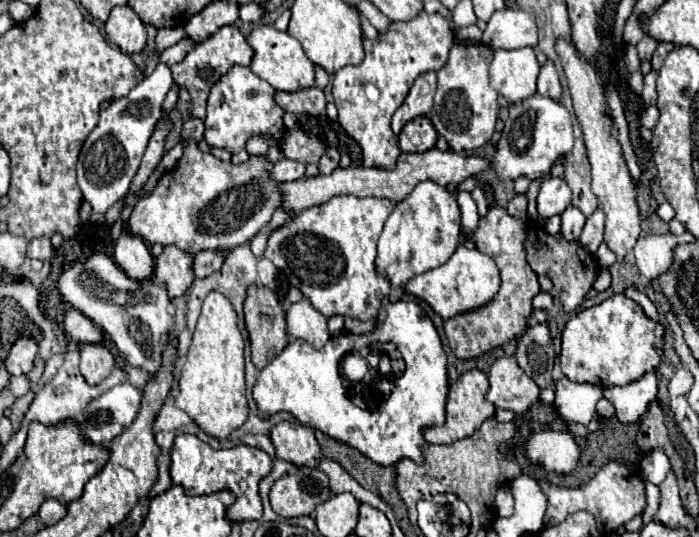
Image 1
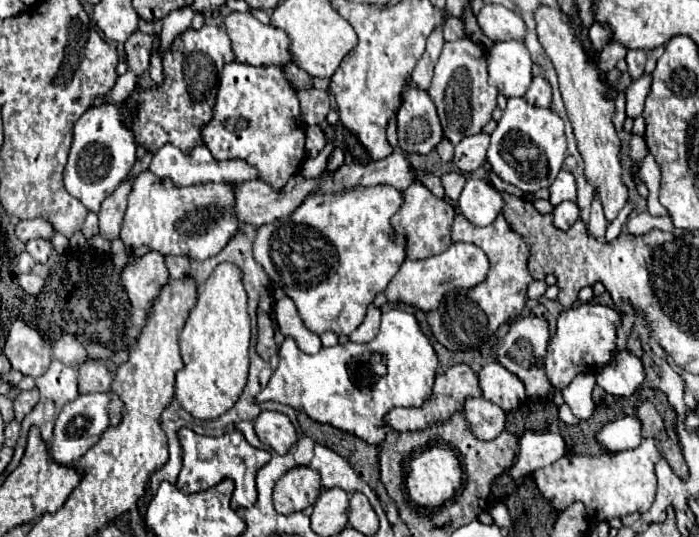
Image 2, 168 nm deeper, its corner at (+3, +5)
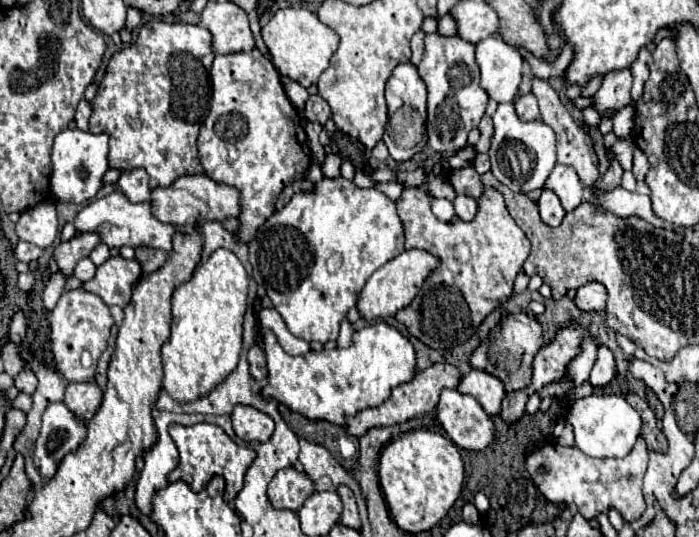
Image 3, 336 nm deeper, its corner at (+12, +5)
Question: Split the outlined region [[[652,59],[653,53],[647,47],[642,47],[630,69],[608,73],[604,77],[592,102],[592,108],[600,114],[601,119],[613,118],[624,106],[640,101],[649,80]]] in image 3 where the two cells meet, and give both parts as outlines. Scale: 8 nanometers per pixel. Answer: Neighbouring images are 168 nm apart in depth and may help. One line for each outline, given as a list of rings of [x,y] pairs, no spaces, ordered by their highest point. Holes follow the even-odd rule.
[[[642,47],[636,61],[630,66],[633,84],[631,86],[632,103],[640,101],[646,83],[649,80],[649,65],[652,63],[653,53],[647,47]]]
[[[629,69],[608,73],[602,80],[600,90],[594,94],[592,108],[600,114],[601,119],[613,118],[618,110],[632,103],[632,73]]]

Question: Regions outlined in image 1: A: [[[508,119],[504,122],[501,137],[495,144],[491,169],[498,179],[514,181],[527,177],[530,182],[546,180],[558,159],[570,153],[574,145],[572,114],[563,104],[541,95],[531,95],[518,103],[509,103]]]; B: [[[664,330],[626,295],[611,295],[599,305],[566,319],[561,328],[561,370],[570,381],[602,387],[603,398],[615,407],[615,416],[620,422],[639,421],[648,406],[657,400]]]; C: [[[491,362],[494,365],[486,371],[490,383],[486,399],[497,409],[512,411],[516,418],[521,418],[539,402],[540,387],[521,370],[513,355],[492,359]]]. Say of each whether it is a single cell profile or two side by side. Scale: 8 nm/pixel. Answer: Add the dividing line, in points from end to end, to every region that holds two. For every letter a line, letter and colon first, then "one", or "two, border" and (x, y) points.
A: one
B: two, border (657, 372), (647, 370), (637, 379), (626, 384), (606, 386), (603, 389)
C: one

